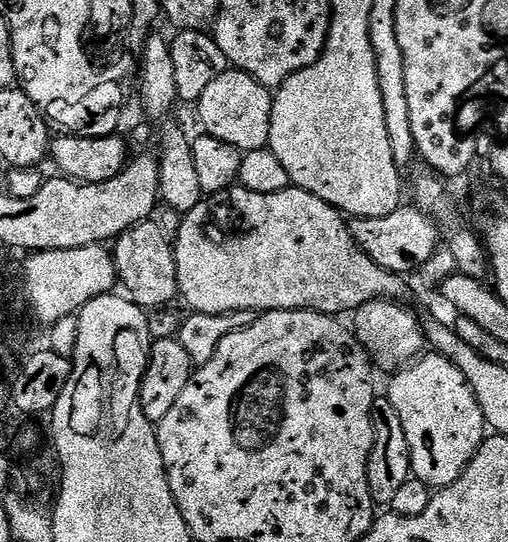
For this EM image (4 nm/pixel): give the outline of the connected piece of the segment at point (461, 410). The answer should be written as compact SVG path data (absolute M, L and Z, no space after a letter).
M425 354L405 365L404 368L392 373L387 398L391 406L399 414L399 422L403 422L403 434L407 438L409 447L409 467L412 475L428 484L430 489L446 488L451 486L467 470L471 458L485 441L487 425L483 418L483 410L479 410L479 402L459 366L455 366L445 356Z

